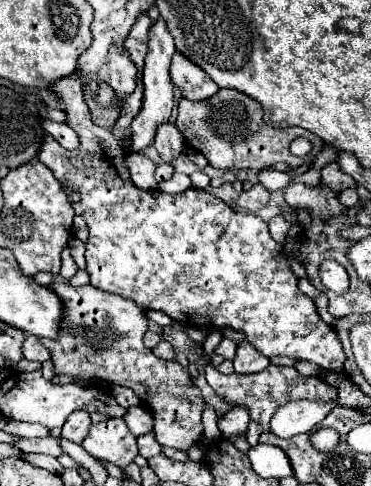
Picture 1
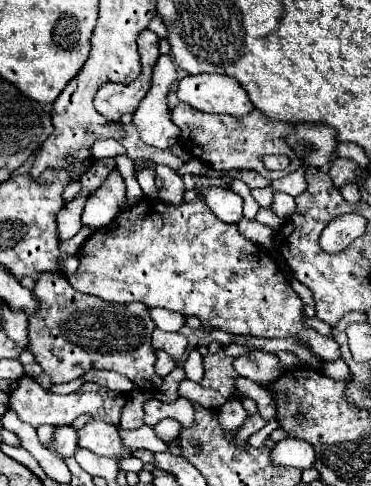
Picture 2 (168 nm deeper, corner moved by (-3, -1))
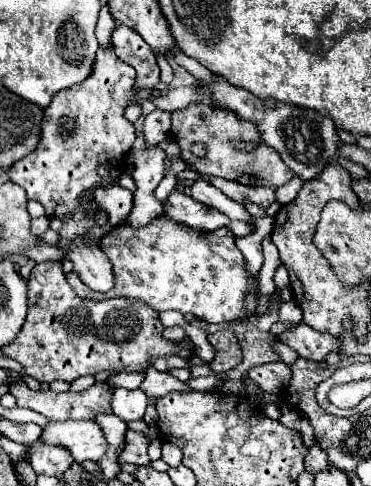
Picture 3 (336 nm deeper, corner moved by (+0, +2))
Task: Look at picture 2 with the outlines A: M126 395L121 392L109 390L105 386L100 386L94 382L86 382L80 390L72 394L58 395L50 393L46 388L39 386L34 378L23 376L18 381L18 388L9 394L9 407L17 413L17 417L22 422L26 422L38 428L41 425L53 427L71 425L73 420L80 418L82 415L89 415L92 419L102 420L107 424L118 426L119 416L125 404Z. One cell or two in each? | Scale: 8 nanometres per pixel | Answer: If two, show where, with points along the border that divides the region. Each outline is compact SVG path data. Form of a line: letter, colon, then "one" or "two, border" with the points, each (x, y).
A: one

